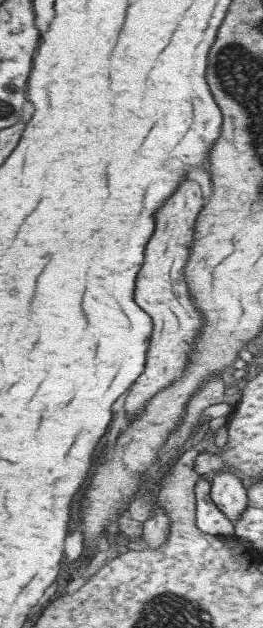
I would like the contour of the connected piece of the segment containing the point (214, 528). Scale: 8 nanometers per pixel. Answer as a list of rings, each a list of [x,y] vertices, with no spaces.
[[[198,478],[194,488],[194,498],[196,498],[194,525],[196,529],[213,536],[232,536],[233,527],[230,521],[210,500],[208,482],[204,478]]]

